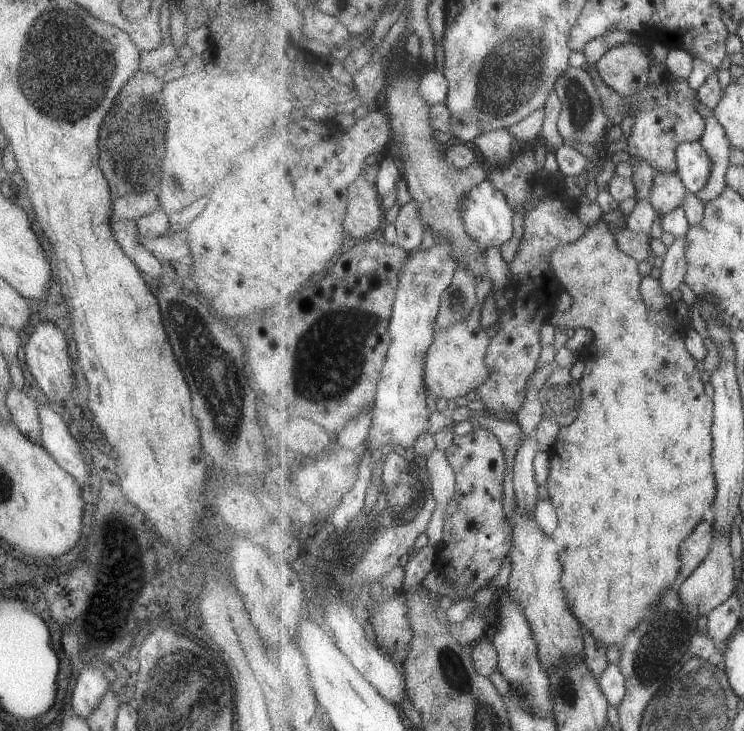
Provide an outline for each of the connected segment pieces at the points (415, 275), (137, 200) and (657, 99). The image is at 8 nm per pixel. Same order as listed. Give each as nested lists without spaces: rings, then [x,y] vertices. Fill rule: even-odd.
[[[446,239],[436,240],[436,244],[428,250],[421,251],[413,249],[407,264],[400,272],[400,287],[396,294],[394,313],[390,320],[390,333],[392,345],[388,352],[388,357],[378,382],[377,396],[374,408],[372,427],[369,436],[366,438],[366,446],[370,451],[375,448],[387,446],[387,444],[400,444],[408,453],[417,442],[417,436],[423,432],[427,433],[429,428],[429,416],[431,410],[427,406],[427,394],[429,393],[425,382],[425,363],[429,347],[436,337],[436,320],[440,314],[440,308],[444,292],[448,290],[453,282],[458,264],[452,257],[452,246]]]
[[[143,192],[137,196],[128,194],[111,202],[113,216],[130,221],[136,221],[143,215],[151,214],[160,206],[158,198],[155,198],[151,192]]]
[[[667,70],[656,87],[649,84],[640,93],[624,98],[628,114],[635,113],[635,122],[628,137],[630,154],[647,161],[656,172],[678,174],[678,146],[685,141],[700,141],[708,123],[707,118],[695,111],[695,101],[699,102],[698,91],[687,79],[678,79]]]

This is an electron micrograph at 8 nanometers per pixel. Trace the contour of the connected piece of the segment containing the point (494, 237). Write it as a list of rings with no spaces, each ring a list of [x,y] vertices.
[[[484,180],[473,187],[470,197],[462,205],[466,208],[463,220],[467,232],[482,247],[501,248],[513,238],[514,208],[506,194],[491,180]]]

